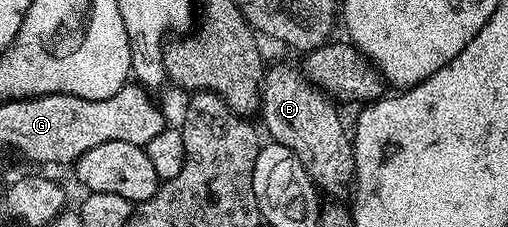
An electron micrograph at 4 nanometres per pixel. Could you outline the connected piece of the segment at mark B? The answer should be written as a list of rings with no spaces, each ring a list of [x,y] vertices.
[[[276,63],[272,67],[271,64],[263,74],[258,119],[264,122],[269,137],[280,146],[277,148],[298,157],[312,182],[328,197],[347,196],[356,177],[352,136],[340,120],[339,109],[333,100],[304,76],[299,66]]]

